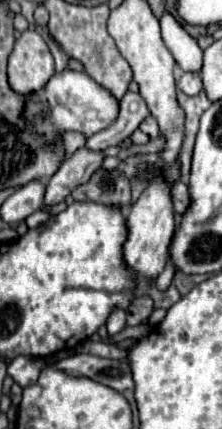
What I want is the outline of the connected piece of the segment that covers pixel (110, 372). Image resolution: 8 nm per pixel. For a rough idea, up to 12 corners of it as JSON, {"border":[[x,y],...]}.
{"border":[[73,355],[57,369],[115,391],[133,389],[127,359]]}

